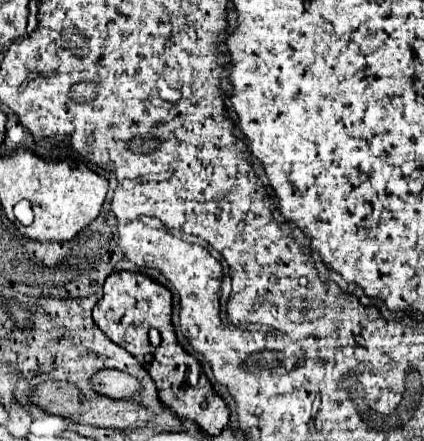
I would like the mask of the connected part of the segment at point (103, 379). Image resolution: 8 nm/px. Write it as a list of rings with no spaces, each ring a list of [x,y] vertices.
[[[101,370],[93,376],[91,380],[95,392],[101,392],[103,396],[109,398],[131,398],[141,392],[141,382],[127,374],[127,372],[117,372],[117,370]]]

